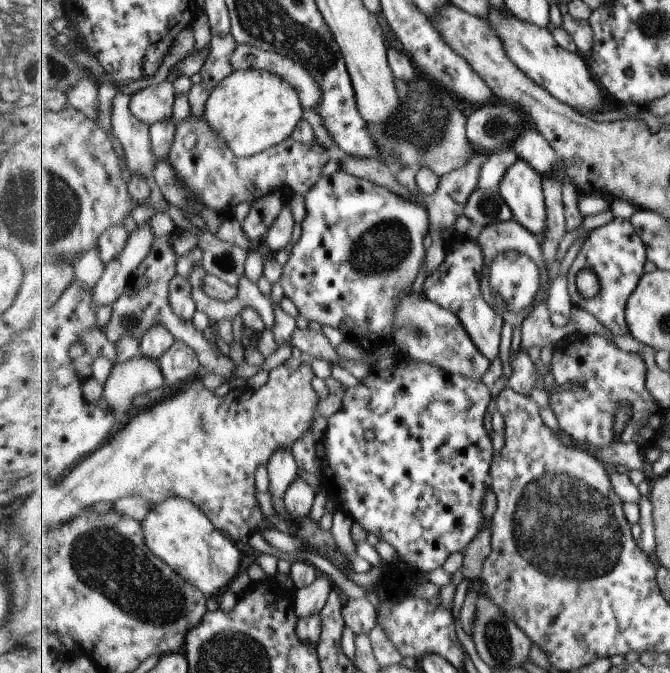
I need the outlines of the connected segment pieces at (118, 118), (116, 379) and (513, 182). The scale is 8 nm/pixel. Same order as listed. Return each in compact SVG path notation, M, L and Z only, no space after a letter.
M117 93L113 100L113 134L122 145L125 163L129 172L148 180L154 177L154 170L160 161L153 152L151 125L139 120L131 112L131 95Z
M137 356L129 362L115 363L104 384L102 397L109 402L115 416L125 416L133 408L133 400L151 390L166 385L158 360L151 356Z
M519 158L507 170L499 190L521 226L525 226L538 238L545 238L548 212L542 173L527 160Z

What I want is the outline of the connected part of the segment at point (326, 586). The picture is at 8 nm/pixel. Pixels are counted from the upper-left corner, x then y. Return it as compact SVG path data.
M319 573L317 580L311 586L298 589L295 612L298 613L299 619L311 616L311 614L320 614L335 588L336 586L327 574Z

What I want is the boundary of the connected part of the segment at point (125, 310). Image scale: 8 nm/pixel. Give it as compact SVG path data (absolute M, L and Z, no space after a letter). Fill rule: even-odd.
M170 231L169 234L161 234L155 239L153 250L132 274L132 284L127 285L121 298L113 304L111 320L105 326L105 334L114 345L125 336L133 336L140 342L149 328L153 328L155 324L163 324L167 330L171 330L171 334L175 336L176 340L186 342L195 350L200 365L208 373L223 376L228 381L233 380L235 374L239 372L235 362L228 356L221 354L216 344L210 344L203 336L203 332L197 330L191 320L183 320L181 316L177 316L177 312L171 306L169 300L171 280L177 274L177 260L180 257L172 236Z

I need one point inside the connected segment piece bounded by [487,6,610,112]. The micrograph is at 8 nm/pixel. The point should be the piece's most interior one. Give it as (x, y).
(566, 75)

